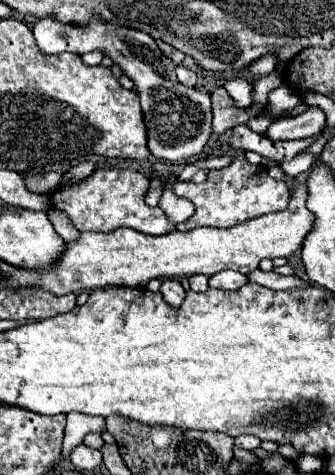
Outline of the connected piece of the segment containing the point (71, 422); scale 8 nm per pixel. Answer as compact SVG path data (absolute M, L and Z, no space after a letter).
M68 413L68 423L66 423L66 435L64 435L64 457L70 455L70 451L84 441L88 433L104 433L106 431L106 421L104 417L94 417L94 415L82 415L82 413Z

